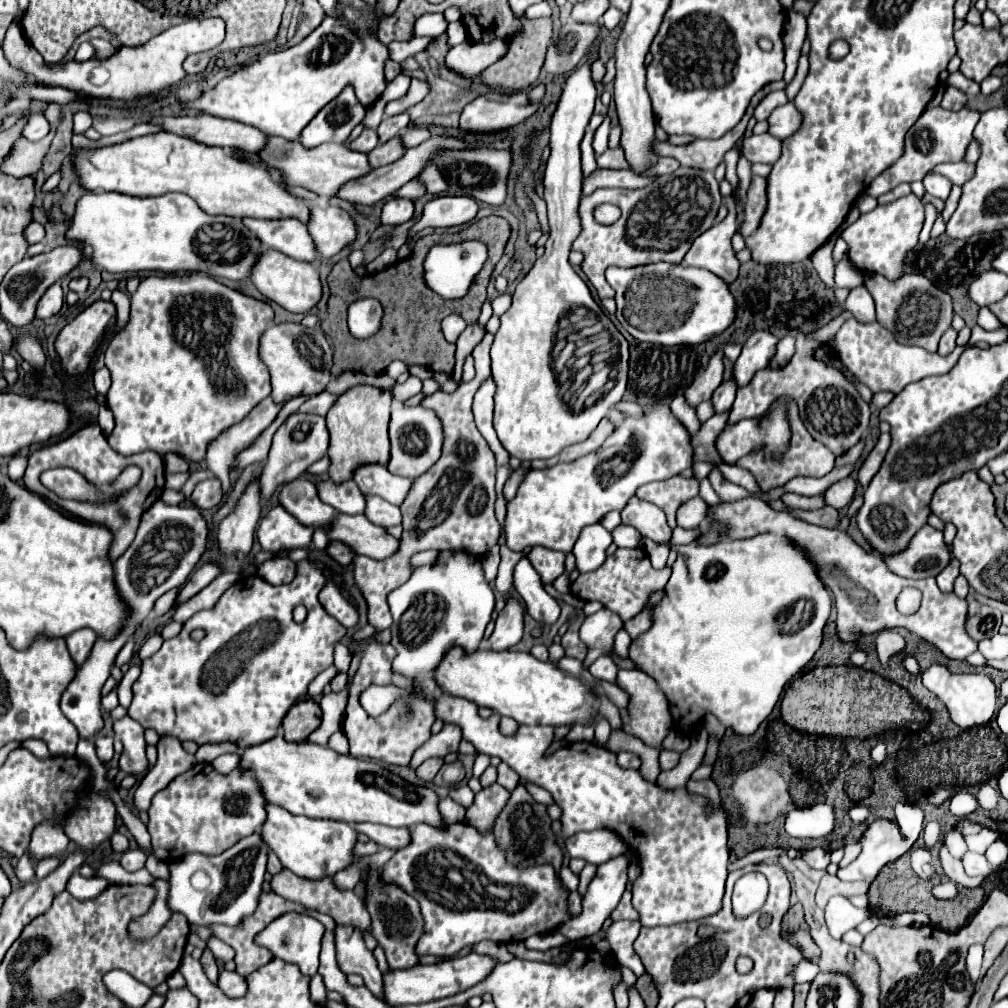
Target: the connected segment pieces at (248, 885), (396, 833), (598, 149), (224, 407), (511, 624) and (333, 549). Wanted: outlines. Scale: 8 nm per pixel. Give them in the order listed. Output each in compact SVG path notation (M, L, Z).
M254 832L218 856L186 854L184 858L172 862L168 898L172 912L180 912L190 924L200 926L240 924L244 916L250 916L256 910L266 874L266 852L268 846L260 840L260 834Z
M354 824L352 826L358 834L366 834L372 842L386 848L404 848L410 842L410 830L408 828L390 828L380 824Z
M606 116L606 120L600 124L600 128L596 130L596 136L594 136L594 152L596 152L596 156L600 156L608 148L608 132L610 132L610 118Z
M192 272L192 274L184 274L184 276L148 276L140 282L138 290L134 294L130 294L130 300L132 300L132 312L130 312L128 328L124 328L124 332L116 334L110 340L108 350L106 350L106 366L112 376L112 386L106 394L106 404L112 410L114 422L116 422L112 434L108 436L108 442L116 452L120 452L124 456L140 454L146 450L154 450L160 456L164 456L168 452L176 452L182 458L200 464L206 458L206 450L212 440L216 440L222 432L236 426L238 422L242 422L258 402L262 402L266 396L270 396L270 376L258 358L258 338L260 338L260 332L264 332L264 328L268 328L268 324L272 324L274 312L266 302L244 296L202 272Z
M508 596L504 610L496 618L494 634L490 636L492 650L508 650L520 642L524 632L524 606L518 598Z
M330 542L330 546L326 548L326 552L328 552L328 556L330 556L332 560L336 560L340 566L348 566L348 564L354 560L354 552L352 552L348 546L344 546L342 542Z

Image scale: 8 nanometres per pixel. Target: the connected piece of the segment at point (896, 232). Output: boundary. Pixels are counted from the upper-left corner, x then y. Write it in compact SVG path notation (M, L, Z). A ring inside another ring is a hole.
M910 194L900 200L894 200L886 206L876 206L872 212L862 214L854 224L850 224L842 238L848 244L848 256L852 264L866 274L882 274L894 280L902 276L906 252L918 244L918 234L924 222L924 206L922 202Z

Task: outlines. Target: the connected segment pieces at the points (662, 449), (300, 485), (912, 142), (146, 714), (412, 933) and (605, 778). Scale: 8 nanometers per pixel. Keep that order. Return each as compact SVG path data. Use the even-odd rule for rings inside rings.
M652 404L638 418L626 416L624 422L616 426L616 430L606 438L606 442L596 452L590 452L574 462L556 464L544 470L530 468L530 472L524 476L522 484L518 486L514 500L508 502L508 514L506 514L506 526L504 526L506 546L516 552L522 552L532 546L572 552L574 542L578 540L578 534L584 526L600 522L600 518L610 510L622 510L642 484L672 478L682 470L690 468L694 462L694 448L690 440L692 438L686 426L670 412L668 404Z
M296 478L282 486L278 494L280 506L290 512L300 524L312 528L326 528L338 514L332 506L318 498L316 486L306 478Z
M934 106L934 108L924 110L924 114L916 120L916 124L906 134L906 150L904 150L904 154L898 158L898 162L892 168L888 168L880 176L876 176L866 192L870 196L878 198L878 196L894 190L902 182L922 180L924 174L928 170L932 170L936 164L964 160L966 148L972 142L972 130L974 130L978 118L980 118L980 114L974 112L974 110L968 110L968 108L958 110L958 112L944 110L942 106Z
M302 560L298 562L298 574L296 574L296 580L292 584L284 584L284 586L272 586L268 584L266 580L262 580L260 576L246 576L246 578L240 578L232 588L228 588L228 592L224 592L224 596L218 600L218 604L210 610L202 610L198 614L194 614L182 628L182 632L172 638L172 640L166 640L162 644L162 648L146 658L142 662L142 674L140 678L134 682L132 690L134 690L134 700L128 708L128 714L140 722L144 728L154 728L160 736L162 734L170 734L170 736L176 736L178 740L192 740L196 744L208 744L208 742L224 742L224 740L232 740L240 746L238 752L242 752L242 748L246 748L248 744L260 744L264 740L270 740L272 736L278 734L278 728L282 724L282 718L286 716L286 712L292 708L292 704L296 704L304 694L306 694L306 688L308 684L322 672L326 670L328 666L332 666L332 650L334 650L334 644L340 642L342 638L346 638L346 628L332 616L328 616L328 612L324 612L324 608L320 608L320 602L318 602L318 592L320 588L324 586L324 576L322 576L322 568L324 564L318 564L318 562L312 562L312 560ZM298 604L304 604L306 610L308 610L308 618L302 622L302 624L296 624L292 620L292 610L294 606ZM192 630L204 630L206 636L202 640L192 640L190 638L190 632Z
M378 872L370 876L370 894L366 900L366 908L372 918L372 934L376 936L378 944L384 948L388 966L390 968L412 968L412 964L418 964L418 956L414 952L416 940L422 936L422 920L418 904L412 896L404 894L396 886L382 886Z
M440 696L436 700L436 716L444 722L460 724L462 738L472 742L474 748L488 756L498 756L506 762L514 772L524 776L526 780L546 788L554 802L560 806L562 816L562 838L568 838L580 831L604 829L618 834L624 844L636 850L640 860L640 876L632 884L632 906L640 914L642 926L672 926L680 922L702 920L720 912L722 896L724 896L724 882L728 876L728 814L722 806L712 808L712 802L704 796L688 792L688 788L674 788L666 790L656 782L648 782L640 776L638 770L624 770L616 764L614 752L596 746L592 742L574 742L564 748L558 748L552 754L546 754L554 740L552 726L526 726L520 724L518 730L510 736L500 732L500 716L494 712L490 718L482 720L478 716L478 706L460 700L454 696Z

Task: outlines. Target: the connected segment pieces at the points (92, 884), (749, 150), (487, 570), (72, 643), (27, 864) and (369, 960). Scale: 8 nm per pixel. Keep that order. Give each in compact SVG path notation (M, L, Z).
M74 872L66 884L66 890L78 900L90 900L96 898L108 884L110 882L104 878L82 878L78 872Z
M752 134L742 138L740 142L740 156L744 156L750 162L764 162L774 164L776 156L780 156L780 140L766 134Z
M494 546L494 548L482 558L482 568L484 568L484 574L486 574L486 580L488 580L488 582L494 582L494 580L496 580L498 564L500 564L500 552L498 552L498 546Z
M80 628L78 632L72 632L72 636L66 636L66 644L76 666L80 666L88 658L88 652L92 650L94 642L96 632L92 632L92 628Z
M28 850L24 852L22 858L18 858L16 876L20 878L20 882L32 882L34 880L34 860L32 860L32 856L30 856Z
M336 924L336 928L334 928L334 944L336 944L336 960L338 960L338 968L340 968L346 976L348 976L348 974L360 974L360 976L364 978L366 988L368 988L374 996L378 996L378 998L382 1000L382 996L380 996L380 970L378 970L378 962L376 962L372 950L366 948L362 930L356 928L356 926Z

